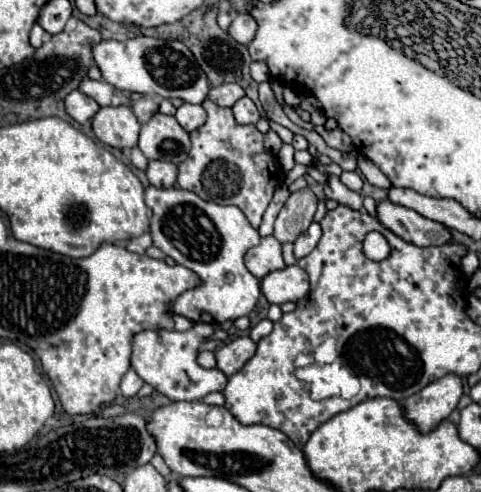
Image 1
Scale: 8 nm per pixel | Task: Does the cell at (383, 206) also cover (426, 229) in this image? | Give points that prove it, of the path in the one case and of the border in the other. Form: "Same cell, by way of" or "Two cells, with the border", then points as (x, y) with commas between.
Same cell, by way of (405, 214)

